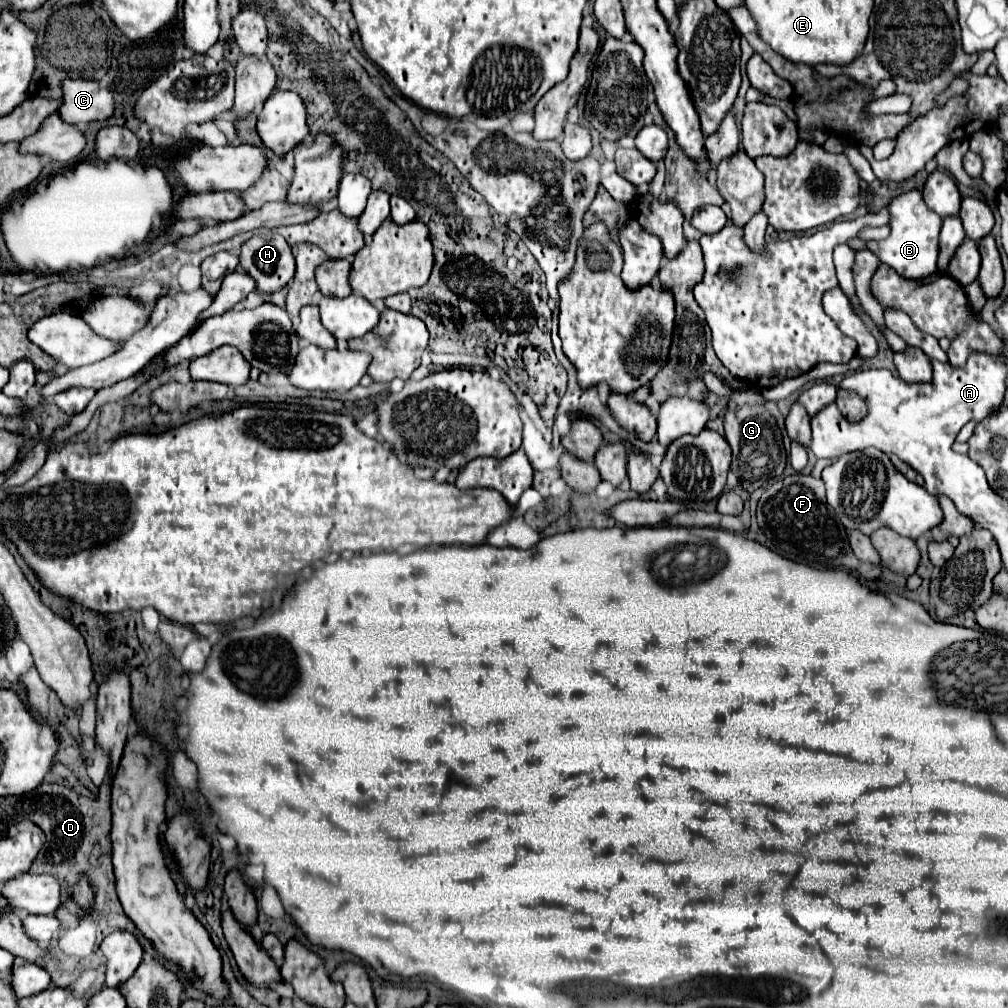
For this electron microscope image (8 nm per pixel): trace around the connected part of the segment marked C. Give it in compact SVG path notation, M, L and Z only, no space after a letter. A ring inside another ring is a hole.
M67 78L63 80L63 104L59 108L59 114L65 122L69 124L85 124L85 122L95 122L95 120L107 120L115 112L115 100L109 88L103 88L95 80L83 80L83 78Z

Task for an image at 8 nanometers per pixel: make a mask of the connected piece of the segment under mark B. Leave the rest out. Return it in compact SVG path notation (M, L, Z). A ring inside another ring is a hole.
M919 190L903 192L897 198L893 198L889 204L889 212L891 212L891 222L889 222L891 234L889 234L889 238L877 242L875 246L867 246L867 248L873 248L871 252L877 254L881 262L889 264L903 278L919 280L919 278L927 278L933 272L937 272L939 230L941 230L943 218L937 216L937 212L927 208Z

